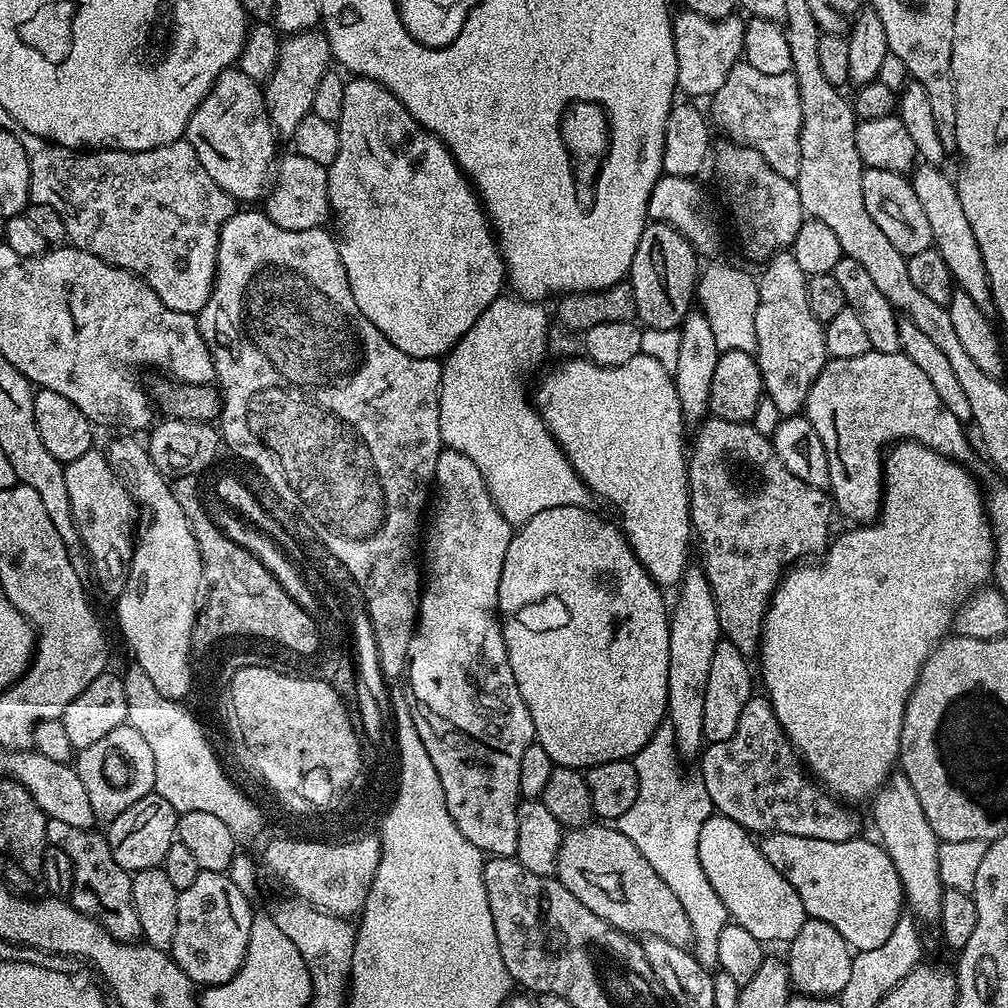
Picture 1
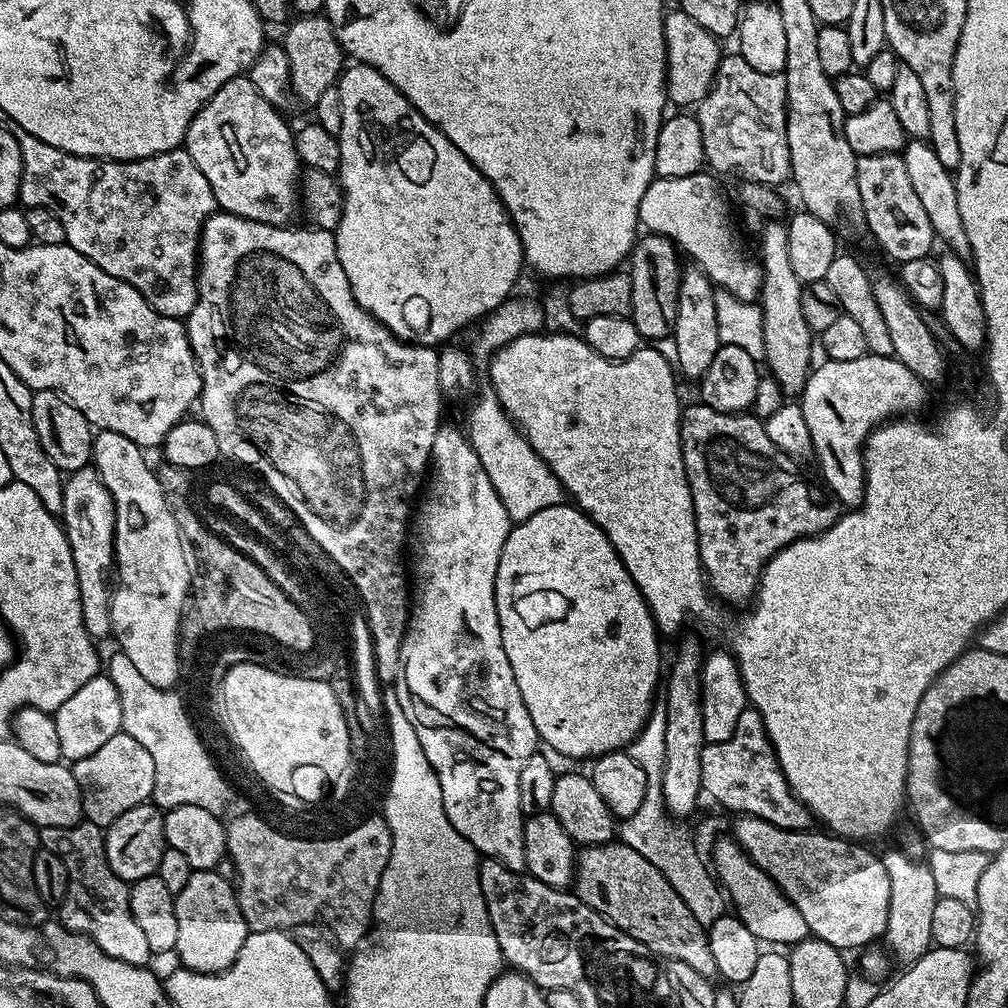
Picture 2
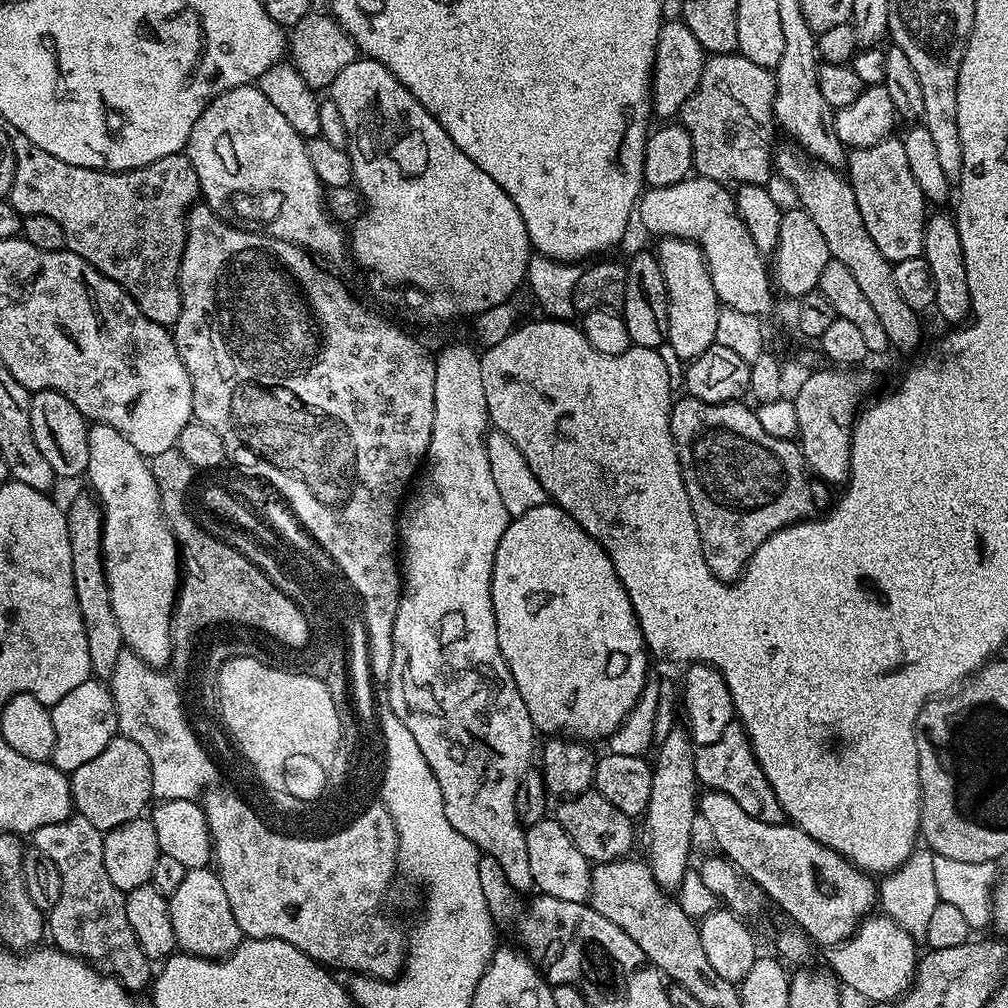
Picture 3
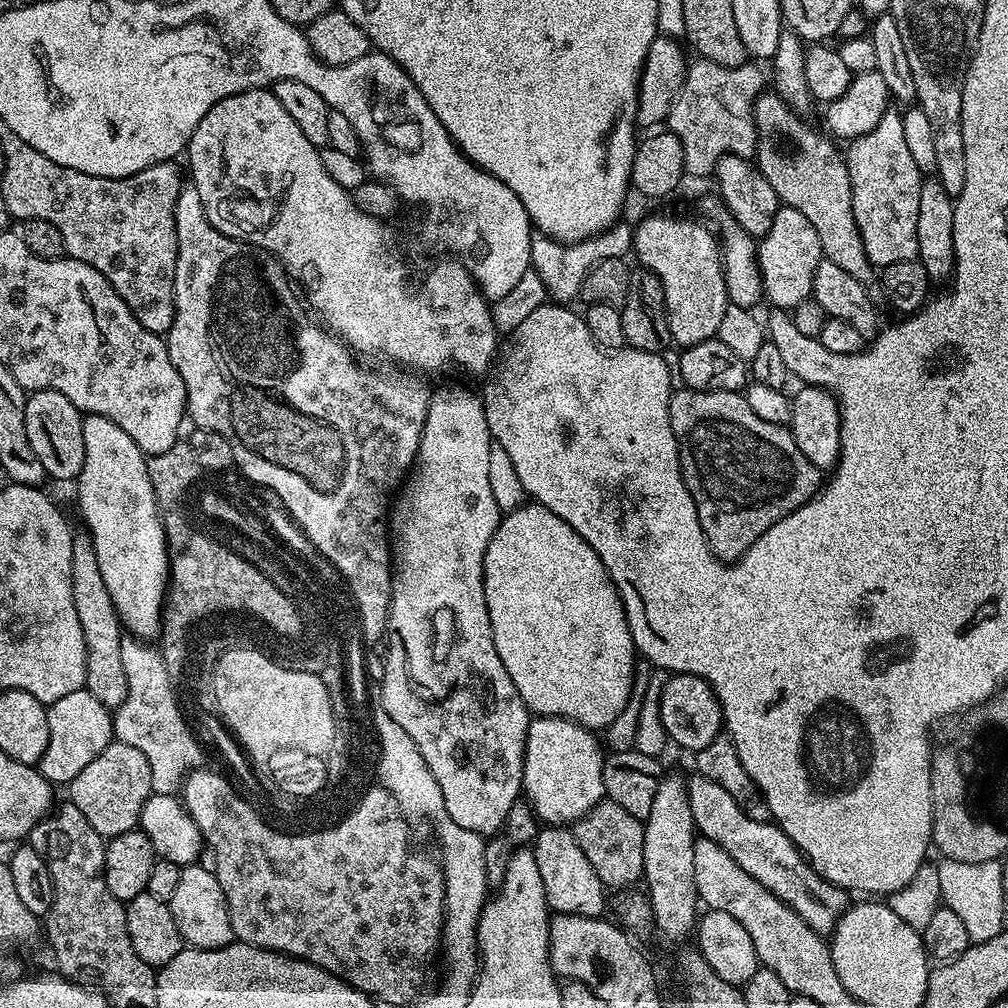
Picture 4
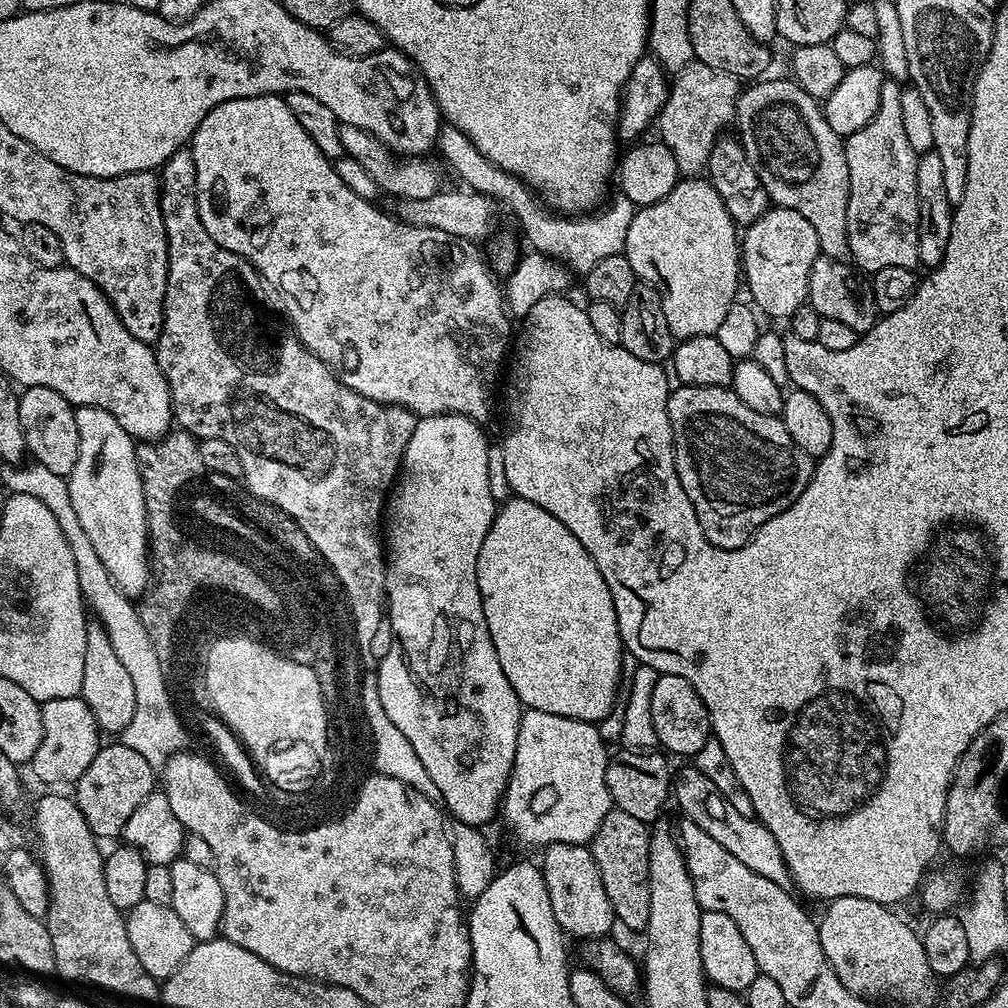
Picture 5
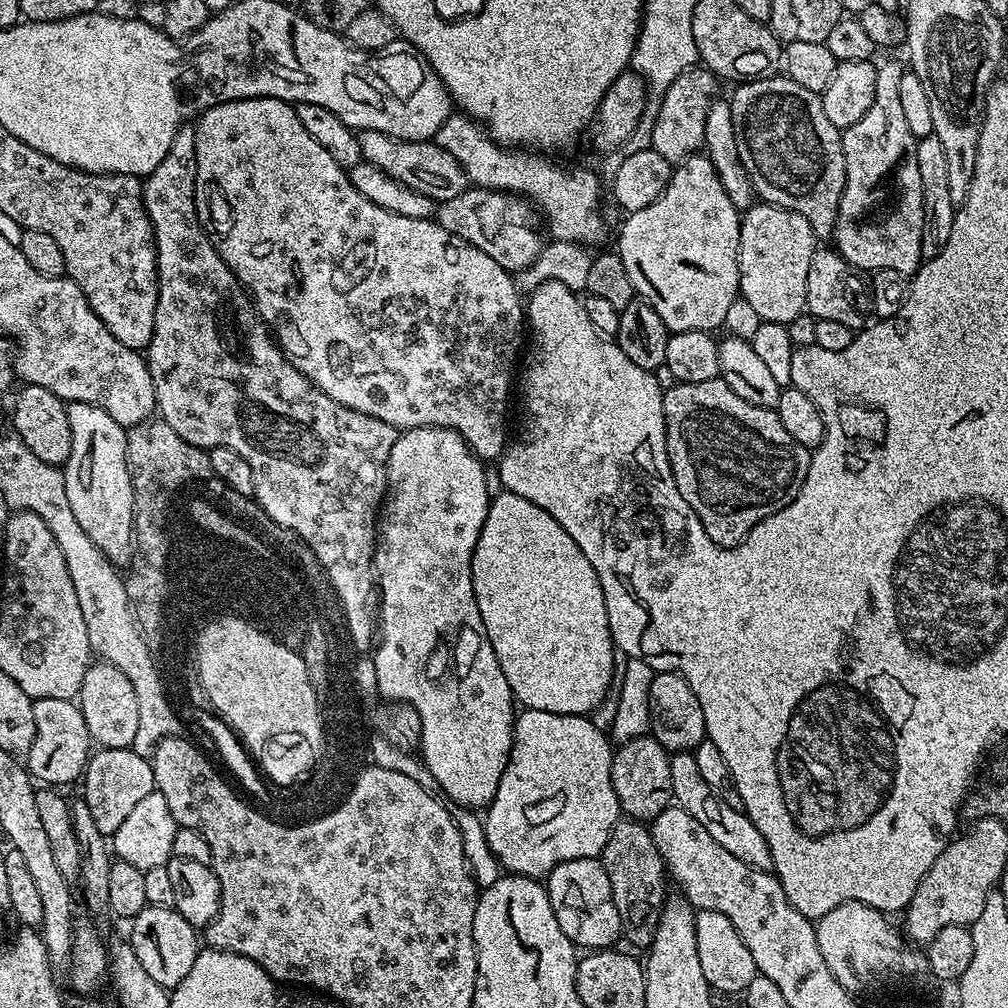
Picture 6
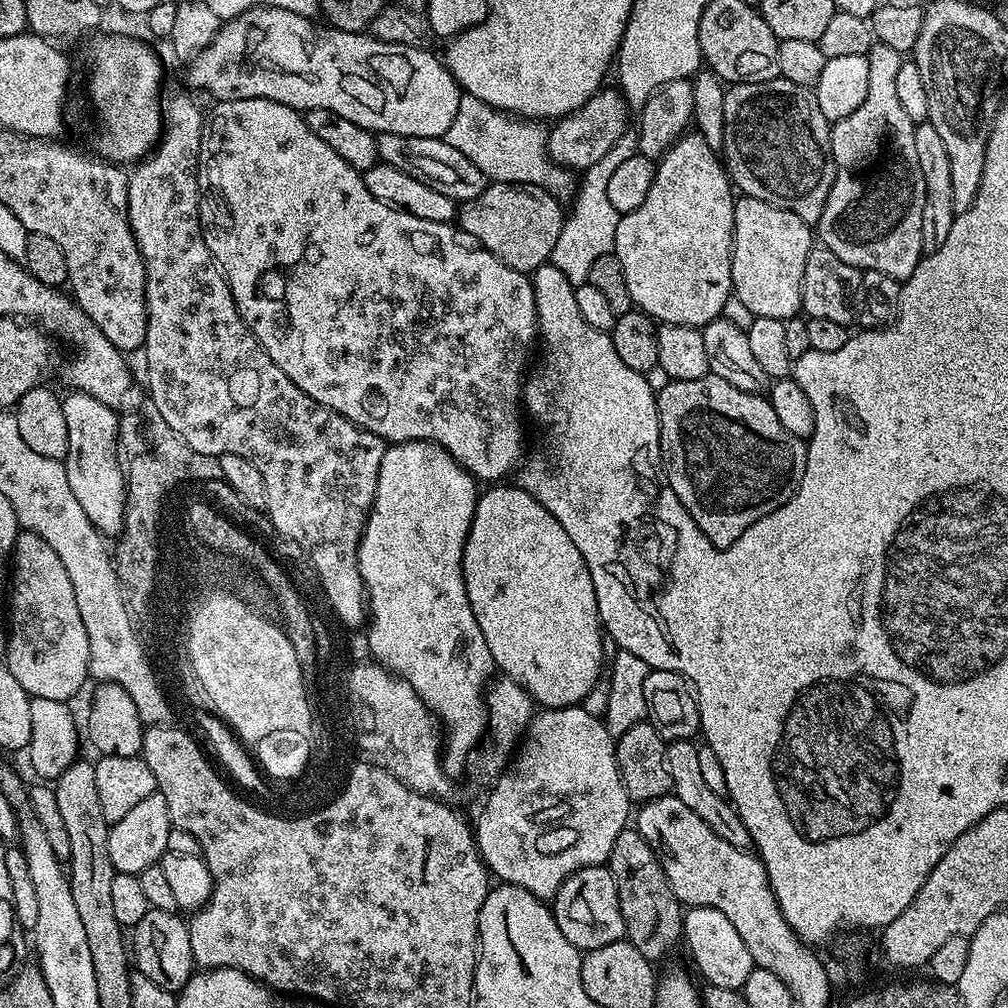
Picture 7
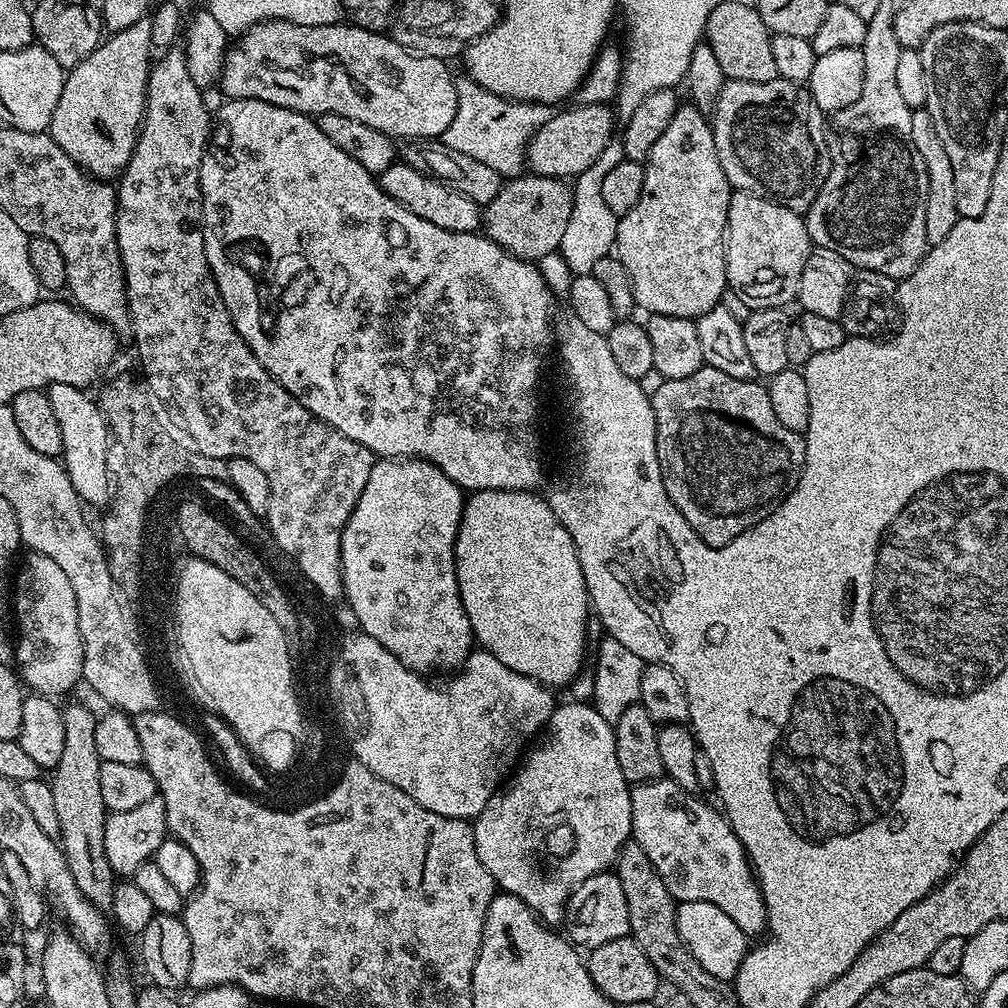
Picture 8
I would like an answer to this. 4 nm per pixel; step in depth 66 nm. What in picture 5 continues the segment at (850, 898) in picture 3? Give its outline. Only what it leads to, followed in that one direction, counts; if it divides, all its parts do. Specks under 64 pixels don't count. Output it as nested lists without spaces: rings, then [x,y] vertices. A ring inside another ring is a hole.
[[[688,766],[675,773],[674,804],[675,800],[687,819],[702,826],[702,830],[706,830],[706,834],[710,834],[714,842],[726,846],[726,850],[730,850],[730,854],[734,854],[734,858],[738,858],[742,866],[750,866],[754,874],[762,874],[762,878],[770,878],[770,882],[778,882],[778,886],[783,888],[788,888],[792,884],[792,875],[788,872],[774,834],[770,834],[770,830],[766,830],[766,826],[759,820],[738,814],[738,810],[734,810],[734,806],[726,802],[723,794],[716,791],[715,786],[706,778],[706,774],[702,774],[702,770]]]

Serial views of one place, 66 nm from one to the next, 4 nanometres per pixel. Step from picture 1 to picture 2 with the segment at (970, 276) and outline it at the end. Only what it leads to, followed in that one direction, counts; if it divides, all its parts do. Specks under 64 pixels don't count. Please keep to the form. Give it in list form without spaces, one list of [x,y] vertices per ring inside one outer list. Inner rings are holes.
[[[912,138],[905,143],[902,155],[906,162],[906,174],[910,178],[914,191],[930,217],[935,239],[940,240],[947,248],[947,251],[955,252],[956,255],[967,257],[970,253],[970,242],[966,238],[966,226],[962,226],[962,214],[958,210],[958,190],[956,189],[956,177],[934,154],[932,145],[924,138]]]

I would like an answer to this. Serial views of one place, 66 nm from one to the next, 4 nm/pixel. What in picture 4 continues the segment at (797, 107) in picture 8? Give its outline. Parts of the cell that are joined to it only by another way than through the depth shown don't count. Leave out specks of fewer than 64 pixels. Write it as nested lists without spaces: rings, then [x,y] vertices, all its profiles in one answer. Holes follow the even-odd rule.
[[[765,91],[758,99],[752,111],[756,119],[756,155],[754,163],[760,173],[774,186],[774,194],[778,194],[781,205],[796,208],[806,219],[810,226],[818,230],[818,242],[824,251],[823,259],[842,266],[858,282],[865,286],[871,285],[877,279],[877,269],[866,254],[866,246],[862,246],[862,234],[858,230],[858,222],[854,222],[854,206],[852,205],[852,191],[850,190],[850,174],[848,173],[847,159],[835,148],[837,145],[823,131],[811,128],[803,120],[801,113],[793,108],[788,101],[783,100],[775,91]]]

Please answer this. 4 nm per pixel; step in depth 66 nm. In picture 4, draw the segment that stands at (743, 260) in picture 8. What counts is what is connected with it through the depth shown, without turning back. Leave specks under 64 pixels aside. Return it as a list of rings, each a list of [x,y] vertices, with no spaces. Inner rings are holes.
[[[782,206],[770,222],[770,230],[758,240],[761,280],[764,283],[763,299],[776,308],[791,310],[809,299],[814,286],[814,270],[818,270],[824,251],[818,242],[818,230],[810,226],[806,214],[796,208]]]

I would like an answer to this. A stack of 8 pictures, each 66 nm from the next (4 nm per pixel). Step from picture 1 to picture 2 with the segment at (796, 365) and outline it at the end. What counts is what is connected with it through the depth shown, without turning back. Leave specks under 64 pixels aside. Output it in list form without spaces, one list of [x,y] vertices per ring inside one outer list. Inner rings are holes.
[[[784,222],[778,223],[764,224],[759,233],[758,263],[763,269],[764,281],[761,282],[758,303],[764,311],[762,334],[767,371],[778,382],[785,397],[792,398],[804,391],[804,383],[808,381],[808,374],[814,367],[814,334],[810,326],[806,326],[806,318],[802,318],[802,282],[798,274],[794,274],[794,266],[790,266],[788,225]]]

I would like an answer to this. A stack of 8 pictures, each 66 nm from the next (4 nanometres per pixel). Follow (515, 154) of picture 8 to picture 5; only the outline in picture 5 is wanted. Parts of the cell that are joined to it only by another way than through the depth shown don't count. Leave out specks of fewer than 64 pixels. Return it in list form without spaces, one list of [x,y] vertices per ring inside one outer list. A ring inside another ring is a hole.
[[[445,123],[441,127],[440,133],[436,135],[435,149],[444,158],[443,163],[448,163],[456,171],[457,178],[464,183],[461,185],[473,192],[480,192],[483,196],[490,196],[501,205],[506,204],[516,212],[520,228],[524,231],[525,238],[532,243],[531,247],[550,259],[559,261],[573,273],[587,274],[594,270],[594,266],[598,266],[598,262],[602,262],[602,258],[623,253],[630,222],[638,211],[637,205],[632,204],[630,198],[616,194],[612,201],[609,199],[603,205],[604,212],[596,210],[591,214],[561,214],[549,207],[523,180],[490,162],[490,158],[486,158],[482,150],[478,150],[478,146],[474,146],[474,142],[470,142],[470,138],[466,138],[466,134],[462,134],[462,130],[454,125]]]

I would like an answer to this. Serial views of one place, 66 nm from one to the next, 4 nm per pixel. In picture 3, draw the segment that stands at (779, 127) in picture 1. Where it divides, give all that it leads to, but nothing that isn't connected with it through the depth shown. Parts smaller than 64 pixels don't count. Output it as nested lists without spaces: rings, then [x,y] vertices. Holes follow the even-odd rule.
[[[729,54],[726,56],[709,55],[704,61],[704,69],[702,70],[702,78],[698,82],[698,86],[694,90],[694,94],[690,94],[690,98],[686,98],[686,102],[680,108],[678,113],[679,123],[684,125],[684,129],[691,136],[691,142],[694,146],[694,158],[692,159],[692,167],[699,175],[708,176],[710,179],[721,182],[741,182],[746,184],[762,184],[767,185],[768,179],[774,176],[774,143],[772,144],[772,126],[774,128],[773,108],[775,106],[776,94],[776,78],[771,68],[763,68],[750,62],[750,58],[739,54]]]

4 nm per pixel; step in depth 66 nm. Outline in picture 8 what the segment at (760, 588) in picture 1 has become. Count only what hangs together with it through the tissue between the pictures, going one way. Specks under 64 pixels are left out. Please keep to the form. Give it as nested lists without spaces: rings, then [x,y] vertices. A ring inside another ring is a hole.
[[[710,367],[694,370],[694,374],[686,378],[674,378],[673,380],[661,379],[656,389],[651,389],[650,399],[654,410],[654,426],[656,427],[656,449],[658,450],[658,466],[662,470],[662,478],[666,486],[666,494],[674,506],[690,522],[690,526],[710,546],[720,548],[723,544],[729,544],[738,534],[750,530],[762,518],[774,514],[780,503],[792,493],[794,486],[798,486],[798,478],[804,469],[804,438],[794,430],[786,430],[782,421],[774,415],[774,409],[770,406],[770,394],[767,387],[759,379],[743,380],[742,378],[730,378],[730,374],[722,374],[722,370],[714,370]]]

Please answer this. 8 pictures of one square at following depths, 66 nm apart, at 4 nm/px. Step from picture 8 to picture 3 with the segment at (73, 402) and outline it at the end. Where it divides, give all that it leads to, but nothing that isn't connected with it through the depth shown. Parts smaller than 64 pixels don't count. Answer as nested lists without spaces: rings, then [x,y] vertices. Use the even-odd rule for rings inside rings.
[[[93,423],[88,429],[88,441],[90,462],[86,481],[92,487],[91,495],[102,505],[104,573],[108,579],[114,618],[118,618],[118,630],[124,639],[124,648],[138,654],[138,658],[142,658],[142,662],[150,667],[163,669],[172,658],[171,620],[182,579],[182,556],[178,551],[176,537],[160,511],[158,486],[145,456],[134,450],[128,439],[109,424]]]

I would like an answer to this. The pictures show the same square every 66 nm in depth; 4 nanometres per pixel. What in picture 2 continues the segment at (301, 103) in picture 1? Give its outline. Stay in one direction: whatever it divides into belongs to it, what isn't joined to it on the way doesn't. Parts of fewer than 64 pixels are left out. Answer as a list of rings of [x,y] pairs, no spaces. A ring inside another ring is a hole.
[[[304,14],[296,19],[300,20],[293,19],[287,25],[288,33],[282,37],[284,49],[290,58],[290,92],[302,103],[315,106],[318,98],[322,98],[322,94],[326,94],[326,90],[333,88],[339,81],[340,73],[346,64],[346,53],[327,16]]]

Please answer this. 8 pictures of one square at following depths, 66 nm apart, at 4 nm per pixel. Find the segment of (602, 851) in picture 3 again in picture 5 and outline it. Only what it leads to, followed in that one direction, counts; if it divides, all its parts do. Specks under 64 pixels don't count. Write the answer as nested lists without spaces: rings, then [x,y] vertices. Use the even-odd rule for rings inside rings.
[[[613,807],[611,812],[602,818],[602,826],[598,826],[598,834],[594,834],[592,843],[592,857],[602,874],[602,886],[606,890],[606,898],[610,898],[612,915],[628,928],[647,929],[650,918],[650,838],[652,837],[649,825],[642,823],[638,818],[626,814],[622,809]]]

